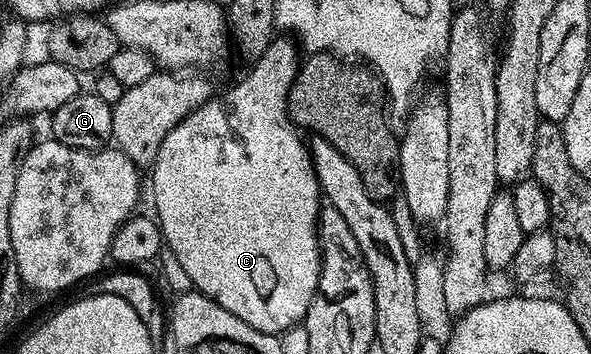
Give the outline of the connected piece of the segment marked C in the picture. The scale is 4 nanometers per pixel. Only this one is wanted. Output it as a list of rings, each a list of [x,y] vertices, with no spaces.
[[[275,36],[274,40],[270,42],[268,51],[261,53],[251,64],[254,66],[251,67],[247,77],[240,78],[231,89],[226,89],[223,93],[221,90],[209,101],[196,107],[196,111],[189,113],[183,121],[176,123],[176,127],[172,127],[172,131],[168,131],[164,143],[160,143],[160,151],[152,166],[155,209],[153,212],[156,214],[158,228],[162,230],[165,248],[170,249],[172,255],[176,255],[176,259],[180,259],[180,267],[184,267],[184,271],[188,271],[191,286],[197,292],[203,293],[205,297],[211,297],[216,303],[220,303],[220,307],[224,307],[224,311],[232,311],[232,315],[244,319],[244,323],[248,323],[248,327],[256,327],[256,331],[275,335],[281,335],[285,329],[292,328],[293,325],[299,324],[305,318],[308,307],[314,298],[314,292],[318,289],[318,276],[322,266],[322,251],[318,247],[318,215],[323,195],[321,189],[318,188],[316,171],[310,158],[307,142],[294,122],[291,121],[290,114],[286,112],[290,84],[293,83],[300,64],[298,53],[300,54],[299,46],[289,36]]]

